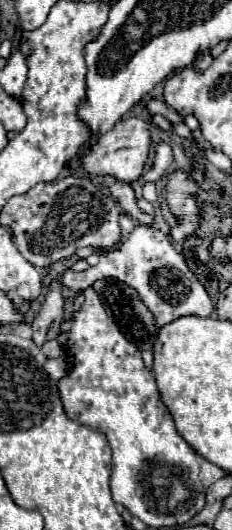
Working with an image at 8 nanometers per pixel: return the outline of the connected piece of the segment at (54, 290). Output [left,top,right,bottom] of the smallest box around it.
[32,279,64,347]

